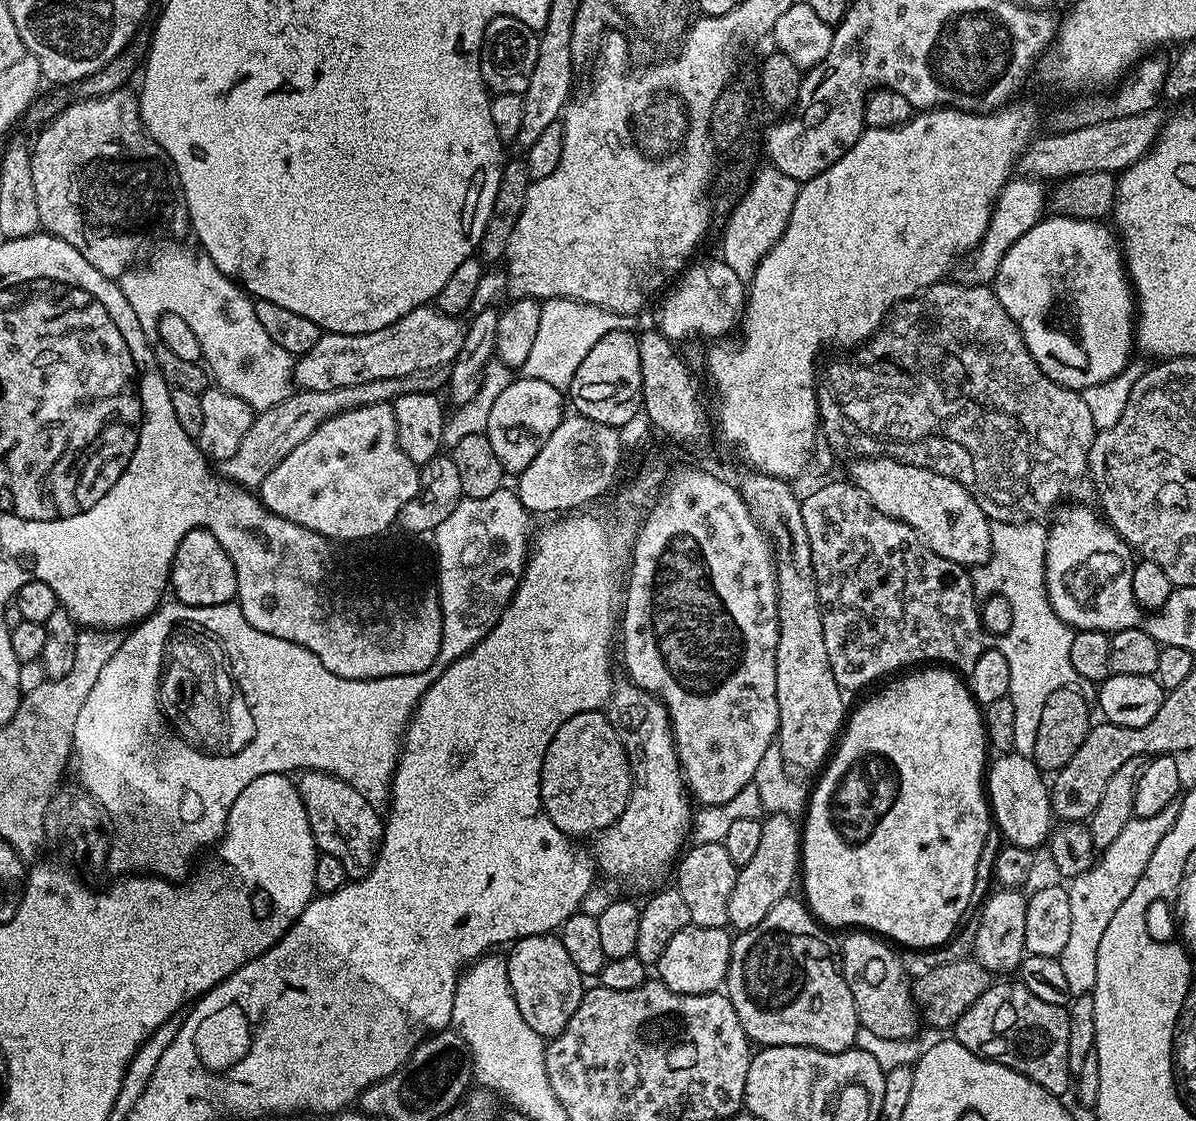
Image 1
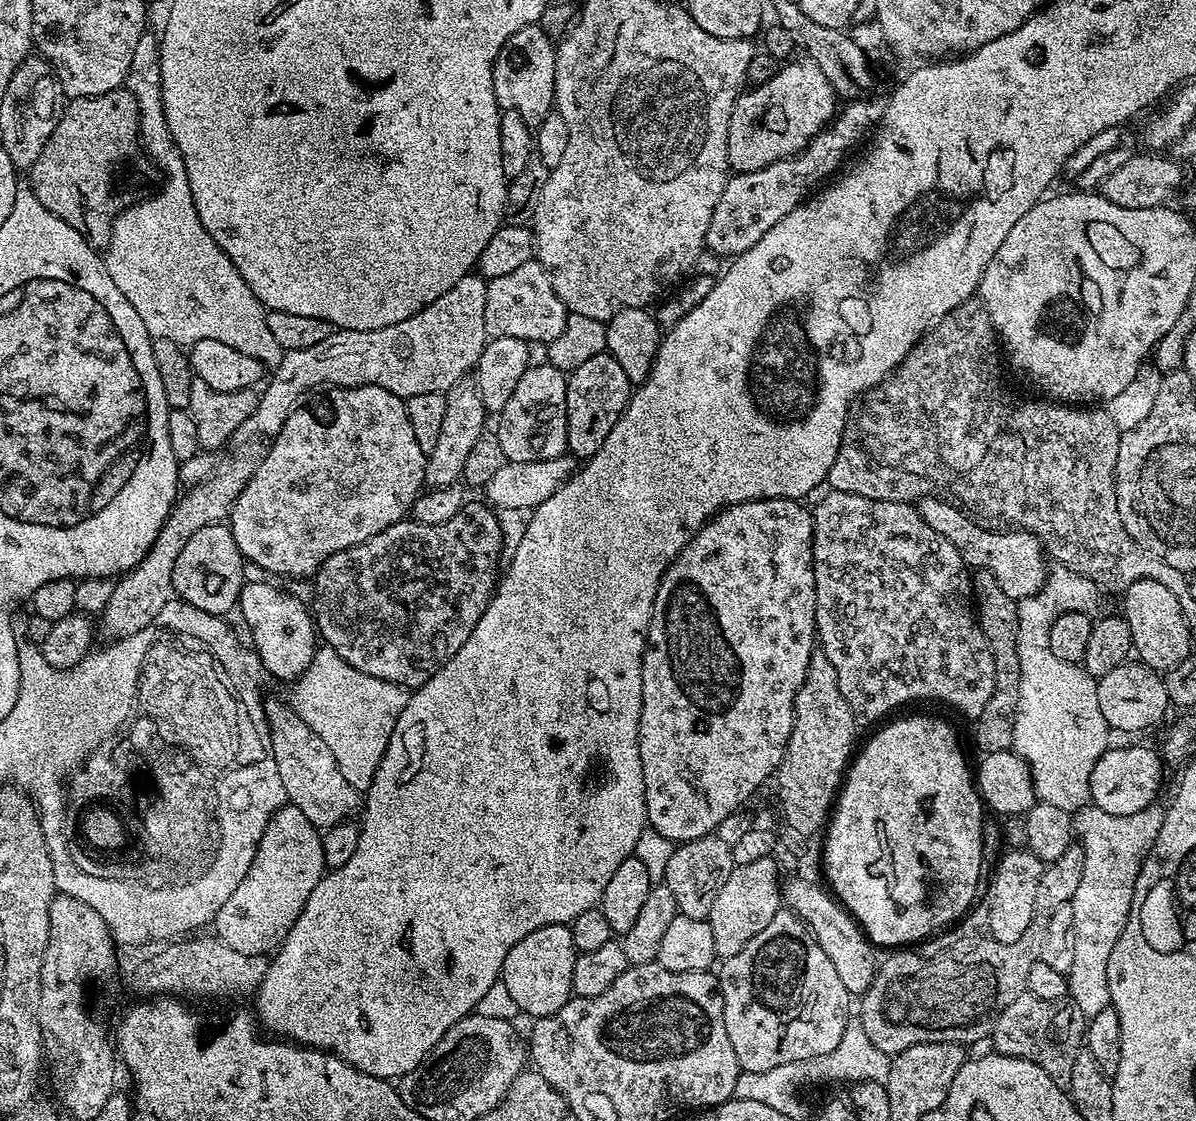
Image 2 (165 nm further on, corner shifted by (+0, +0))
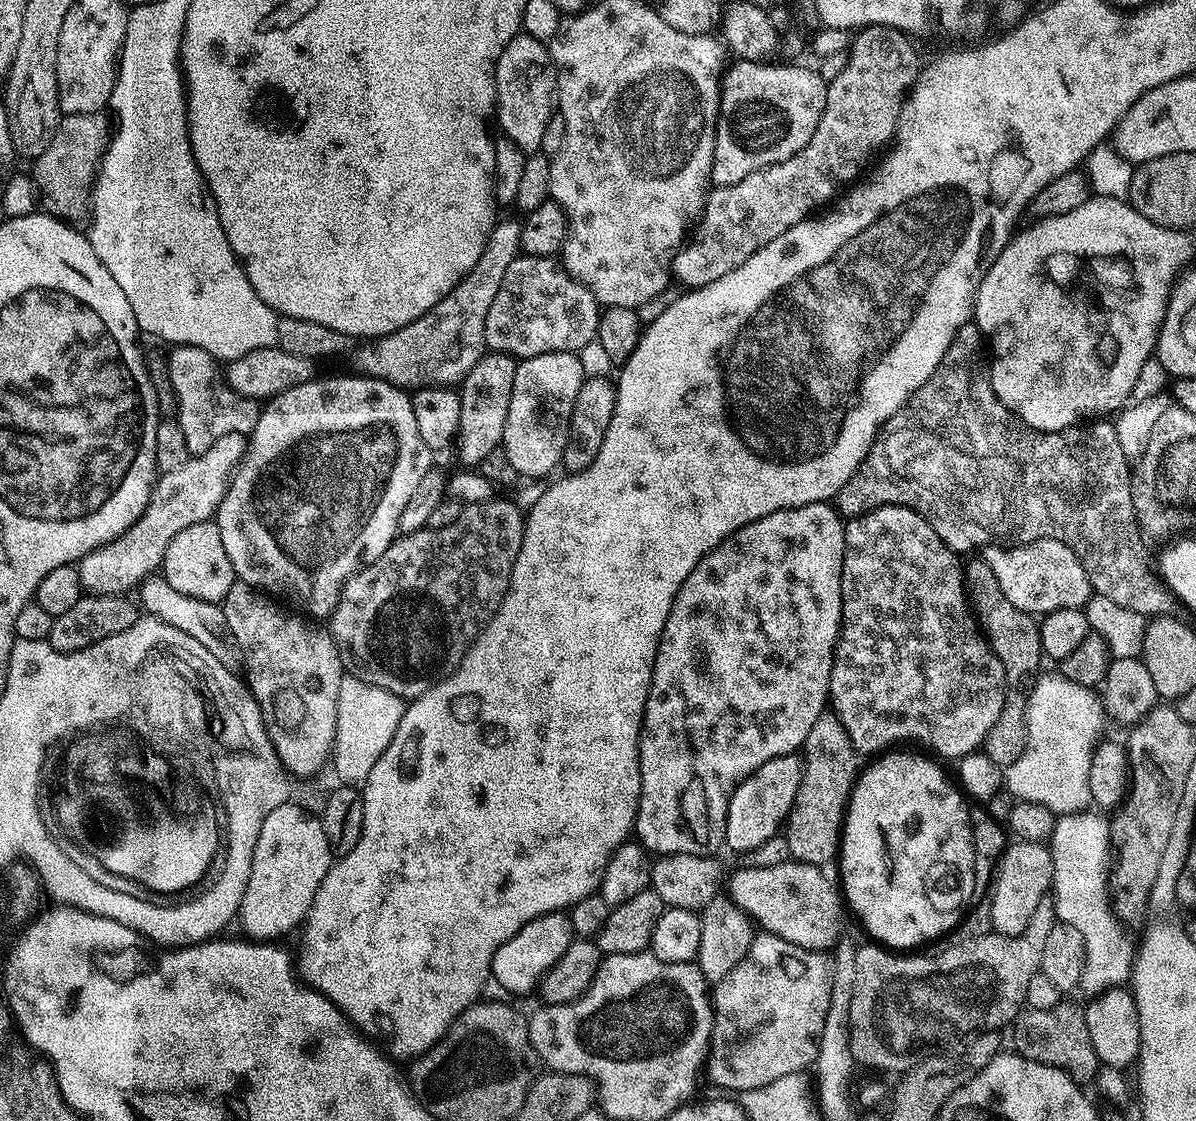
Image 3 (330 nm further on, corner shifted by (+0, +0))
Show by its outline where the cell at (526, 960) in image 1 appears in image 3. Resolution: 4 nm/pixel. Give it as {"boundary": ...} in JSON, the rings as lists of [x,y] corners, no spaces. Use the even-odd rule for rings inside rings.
{"boundary":[[[548,912],[545,916],[534,918],[534,922],[526,922],[510,942],[498,946],[492,963],[493,981],[497,980],[508,992],[528,992],[537,987],[543,976],[566,954],[572,945],[574,933],[571,919],[564,912]]]}

